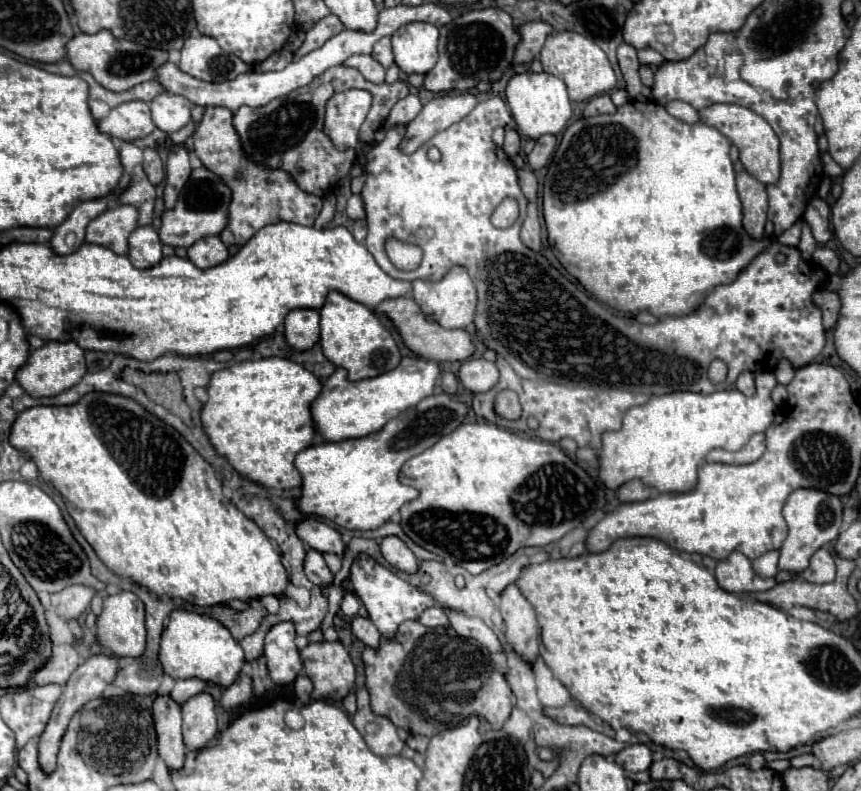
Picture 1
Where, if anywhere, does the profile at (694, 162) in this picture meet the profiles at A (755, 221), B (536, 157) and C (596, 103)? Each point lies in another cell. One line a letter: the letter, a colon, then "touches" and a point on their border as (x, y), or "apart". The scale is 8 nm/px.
A: touches (742, 212)
B: touches (552, 155)
C: touches (601, 114)

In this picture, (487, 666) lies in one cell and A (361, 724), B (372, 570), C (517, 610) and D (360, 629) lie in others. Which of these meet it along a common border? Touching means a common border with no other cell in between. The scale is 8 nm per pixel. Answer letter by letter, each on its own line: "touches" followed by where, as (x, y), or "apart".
A: touches (378, 714)
B: touches (397, 629)
C: apart
D: touches (376, 646)

